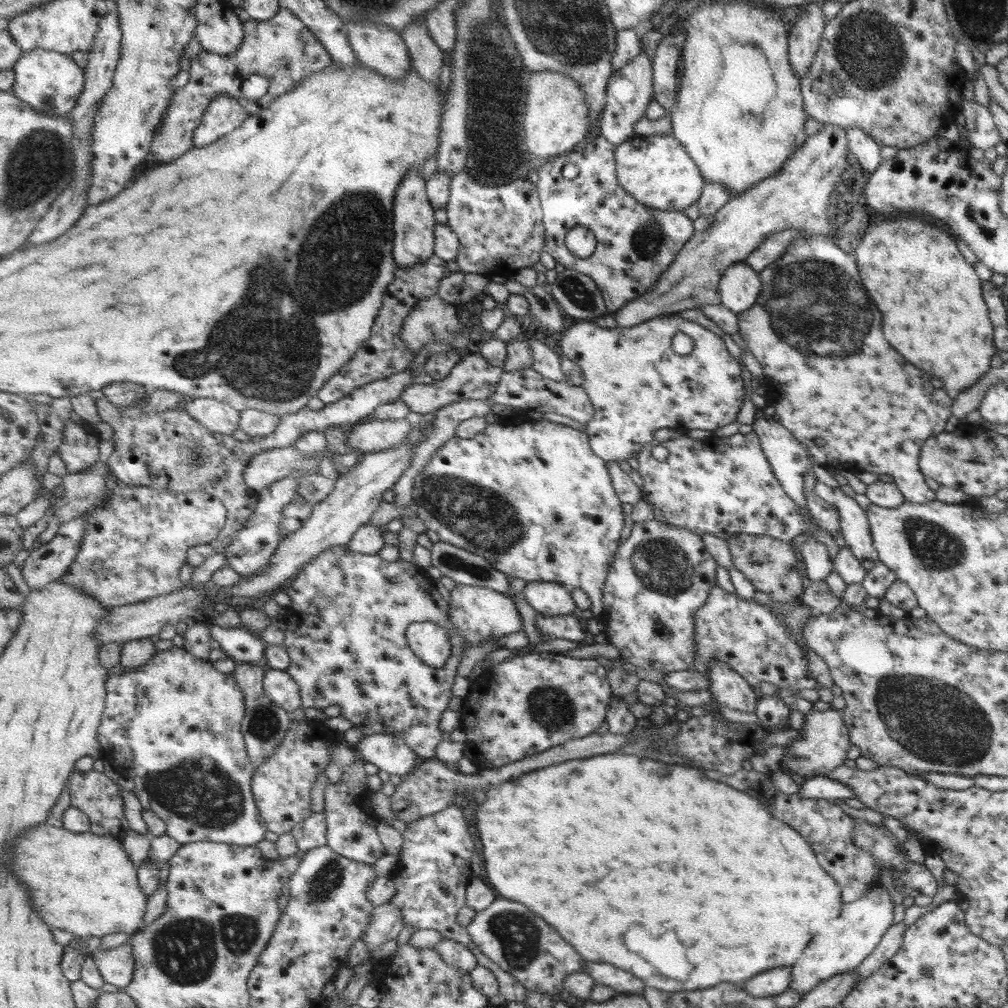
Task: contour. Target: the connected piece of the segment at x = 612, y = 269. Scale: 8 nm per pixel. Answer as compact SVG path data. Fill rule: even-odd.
M603 135L591 139L572 153L548 159L547 162L549 164L545 164L539 170L539 180L536 183L544 208L544 227L547 234L544 251L554 257L558 268L573 269L590 276L601 289L607 308L614 314L628 302L643 296L649 288L656 286L660 276L675 262L679 251L692 240L692 236L696 233L694 220L689 218L685 211L653 208L629 194L618 179L616 146ZM565 164L577 166L579 174L575 179L563 179ZM576 224L589 229L596 238L596 248L590 257L578 258L565 246L565 234L571 228L575 228Z

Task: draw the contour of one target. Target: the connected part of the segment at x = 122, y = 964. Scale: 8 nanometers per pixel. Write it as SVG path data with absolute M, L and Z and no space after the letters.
M127 940L118 947L93 952L96 963L107 983L123 990L134 980L136 958L133 955L133 943Z

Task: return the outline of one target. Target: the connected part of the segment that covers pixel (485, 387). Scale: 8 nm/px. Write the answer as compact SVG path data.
M480 352L464 353L459 363L455 365L452 373L444 381L434 380L430 384L415 383L409 386L405 392L402 392L401 399L411 407L411 410L421 415L435 413L437 410L443 409L447 405L451 405L453 402L465 397L489 401L489 397L493 397L493 393L496 392L503 373L503 368L493 366Z

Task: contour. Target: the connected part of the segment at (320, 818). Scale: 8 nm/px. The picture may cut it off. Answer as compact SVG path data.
M324 811L313 813L300 825L294 826L292 833L297 837L299 849L308 851L328 845L327 815Z

